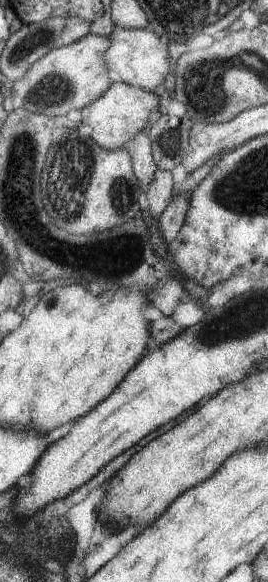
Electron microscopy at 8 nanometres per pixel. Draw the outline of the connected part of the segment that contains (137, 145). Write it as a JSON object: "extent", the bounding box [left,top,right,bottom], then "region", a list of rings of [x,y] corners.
{"extent":[128,126,156,191],"region":[[[148,126],[144,127],[142,131],[133,135],[128,145],[133,177],[138,179],[138,185],[143,191],[148,188],[148,183],[152,181],[152,173],[156,169],[152,160],[151,144],[148,140],[148,128]]]}

